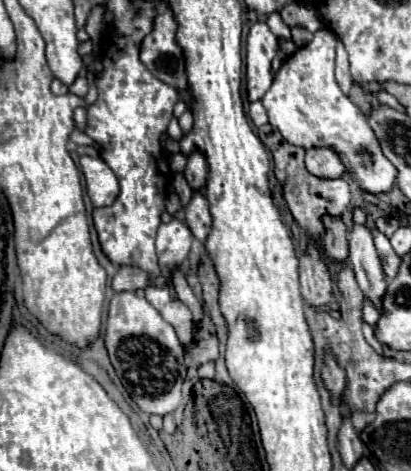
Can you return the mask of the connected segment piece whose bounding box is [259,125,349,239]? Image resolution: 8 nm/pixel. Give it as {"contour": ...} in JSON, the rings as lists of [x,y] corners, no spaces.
{"contour":[[[271,125],[259,127],[259,139],[273,155],[273,165],[275,165],[273,173],[283,187],[283,197],[285,197],[295,221],[307,231],[309,237],[313,237],[313,239],[319,237],[323,233],[321,217],[323,215],[341,215],[349,207],[349,185],[343,179],[325,181],[325,179],[311,175],[303,165],[305,149],[293,147],[287,141],[283,141],[283,137],[279,135],[279,131],[275,127],[271,127]]]}

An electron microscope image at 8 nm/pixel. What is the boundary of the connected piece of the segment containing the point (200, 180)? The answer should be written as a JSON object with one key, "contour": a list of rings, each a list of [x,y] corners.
{"contour":[[[193,149],[187,155],[187,167],[185,167],[185,177],[193,189],[199,189],[207,181],[207,161],[205,155],[199,149]]]}

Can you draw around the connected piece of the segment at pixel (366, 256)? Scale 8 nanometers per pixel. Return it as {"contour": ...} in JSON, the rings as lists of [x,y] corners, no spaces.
{"contour":[[[355,209],[353,221],[355,221],[355,225],[353,225],[353,233],[349,239],[349,263],[355,271],[355,279],[363,291],[363,295],[367,295],[367,299],[377,307],[377,311],[383,313],[381,299],[387,291],[389,279],[383,271],[381,259],[373,245],[373,237],[371,237],[369,229],[365,227],[365,211]]]}

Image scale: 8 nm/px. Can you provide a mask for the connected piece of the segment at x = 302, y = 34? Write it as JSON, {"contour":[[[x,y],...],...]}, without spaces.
{"contour":[[[293,28],[291,29],[292,40],[298,48],[305,46],[313,39],[313,33],[307,31],[304,28]]]}

